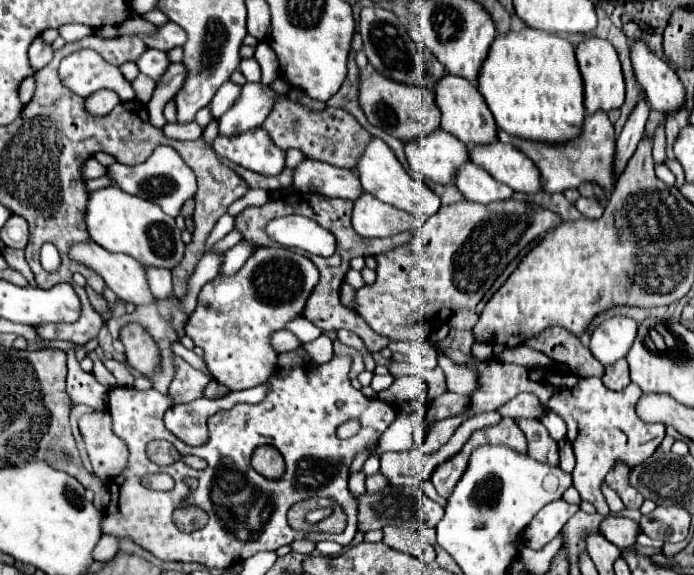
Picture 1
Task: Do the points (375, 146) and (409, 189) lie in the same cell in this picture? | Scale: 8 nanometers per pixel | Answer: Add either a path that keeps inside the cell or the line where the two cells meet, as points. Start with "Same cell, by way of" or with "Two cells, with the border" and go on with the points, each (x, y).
Same cell, by way of (388, 177)

